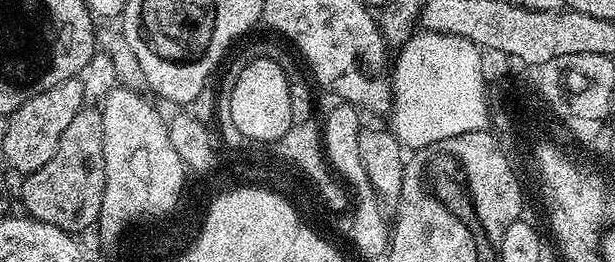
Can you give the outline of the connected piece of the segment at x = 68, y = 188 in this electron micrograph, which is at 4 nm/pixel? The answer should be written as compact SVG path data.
M84 107L80 110L78 120L71 122L61 135L57 149L49 163L45 163L40 170L26 174L23 181L23 205L26 216L44 221L53 227L61 227L61 231L72 235L79 235L82 229L87 229L96 224L101 215L101 199L105 195L105 123L103 122L102 108L95 109Z

